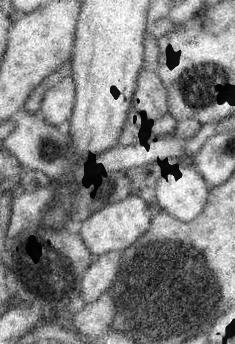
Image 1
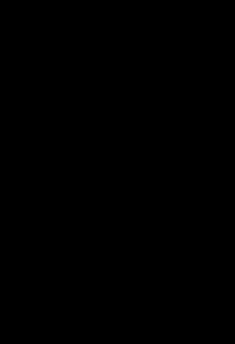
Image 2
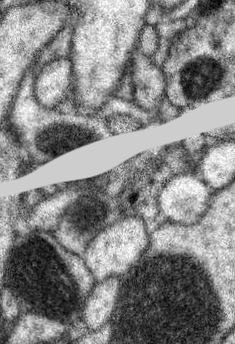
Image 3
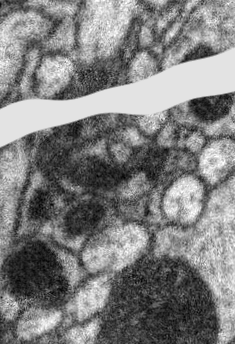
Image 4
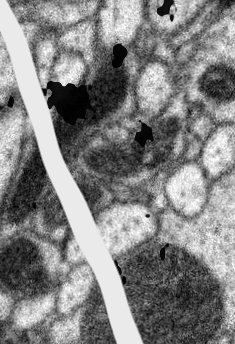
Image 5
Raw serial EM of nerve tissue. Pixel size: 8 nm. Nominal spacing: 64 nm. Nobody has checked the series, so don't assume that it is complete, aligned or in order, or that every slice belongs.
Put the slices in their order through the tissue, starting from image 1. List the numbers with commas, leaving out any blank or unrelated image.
1, 3, 4, 5

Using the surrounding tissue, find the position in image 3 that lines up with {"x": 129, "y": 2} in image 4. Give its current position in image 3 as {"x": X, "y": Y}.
{"x": 133, "y": 4}

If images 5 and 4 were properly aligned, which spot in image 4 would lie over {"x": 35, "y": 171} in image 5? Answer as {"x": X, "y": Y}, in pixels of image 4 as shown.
{"x": 46, "y": 182}

